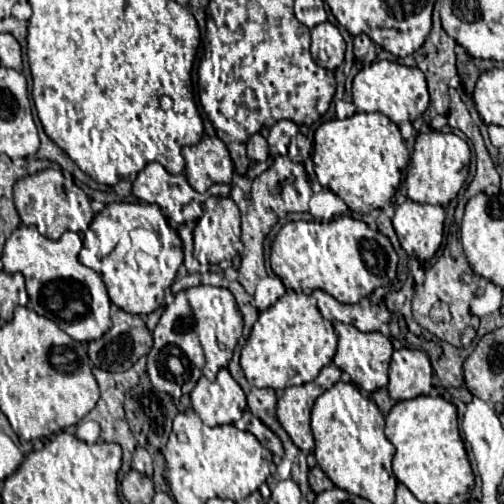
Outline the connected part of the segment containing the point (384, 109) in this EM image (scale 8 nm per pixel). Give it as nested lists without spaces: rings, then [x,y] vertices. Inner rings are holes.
[[[388,60],[372,62],[368,68],[360,70],[354,78],[354,104],[358,112],[380,112],[386,114],[394,124],[418,120],[430,106],[430,96],[426,88],[426,78],[418,68],[406,68]]]

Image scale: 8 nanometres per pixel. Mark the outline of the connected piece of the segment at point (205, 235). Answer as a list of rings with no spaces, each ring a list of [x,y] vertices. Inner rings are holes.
[[[230,196],[210,198],[204,204],[204,216],[194,228],[194,250],[200,262],[220,264],[222,260],[232,260],[236,254],[236,242],[240,240],[240,210]]]

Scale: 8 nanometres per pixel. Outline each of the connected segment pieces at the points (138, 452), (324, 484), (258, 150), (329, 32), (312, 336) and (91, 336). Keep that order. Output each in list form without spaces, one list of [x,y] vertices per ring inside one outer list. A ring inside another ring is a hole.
[[[136,446],[134,454],[132,454],[132,468],[140,470],[142,474],[152,476],[152,460],[150,460],[150,454],[142,446]]]
[[[314,466],[312,470],[310,470],[310,486],[312,486],[312,490],[318,494],[318,492],[324,492],[324,490],[330,490],[334,484],[332,484],[332,480],[322,472],[322,468],[320,466]]]
[[[254,134],[252,138],[248,138],[248,158],[254,162],[266,162],[268,158],[268,142],[262,134]]]
[[[322,22],[312,28],[312,58],[320,68],[336,70],[344,62],[346,44],[336,26]]]
[[[288,290],[274,306],[260,312],[250,338],[242,348],[240,366],[252,386],[284,390],[312,382],[320,370],[332,362],[336,344],[338,336],[334,326],[318,312],[316,298]]]
[[[20,226],[16,228],[16,232],[8,238],[6,246],[4,246],[4,254],[2,254],[2,262],[4,262],[4,272],[6,274],[16,274],[20,272],[26,278],[26,290],[28,290],[28,308],[34,310],[36,314],[52,320],[60,330],[64,330],[72,340],[78,342],[90,342],[96,338],[102,338],[112,322],[110,322],[110,298],[106,294],[106,286],[100,280],[100,276],[82,266],[78,262],[78,252],[82,248],[83,242],[76,232],[64,232],[60,240],[48,240],[44,238],[34,226]]]

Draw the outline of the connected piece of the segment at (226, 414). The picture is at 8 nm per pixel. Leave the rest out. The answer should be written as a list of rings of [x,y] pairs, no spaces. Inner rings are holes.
[[[222,368],[214,382],[200,378],[196,388],[190,394],[196,414],[206,426],[232,424],[242,418],[246,410],[246,396],[238,382]]]

